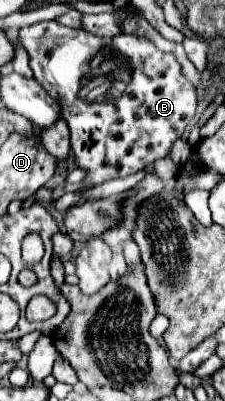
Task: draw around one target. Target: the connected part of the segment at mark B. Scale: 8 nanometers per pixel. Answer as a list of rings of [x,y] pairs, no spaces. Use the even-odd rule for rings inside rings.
[[[44,21],[44,23],[36,23],[36,25],[30,25],[30,27],[22,27],[20,29],[20,41],[24,45],[24,49],[28,51],[28,57],[30,57],[30,69],[34,71],[34,79],[42,85],[42,89],[54,99],[58,101],[60,105],[60,111],[62,111],[62,117],[66,119],[68,127],[70,127],[70,147],[72,147],[72,161],[76,167],[84,169],[86,171],[86,177],[82,181],[82,185],[86,189],[90,187],[96,187],[96,185],[102,185],[104,181],[108,179],[116,179],[116,177],[128,177],[140,169],[148,169],[154,161],[158,159],[164,159],[170,155],[172,151],[172,145],[176,139],[182,137],[186,125],[194,119],[196,115],[196,107],[198,107],[198,93],[196,93],[196,87],[184,77],[182,73],[182,67],[178,63],[178,59],[172,55],[172,53],[164,53],[164,51],[158,51],[150,41],[146,41],[144,37],[138,37],[138,35],[128,35],[128,33],[120,33],[116,37],[96,37],[84,29],[72,29],[72,27],[64,27],[56,21]]]

